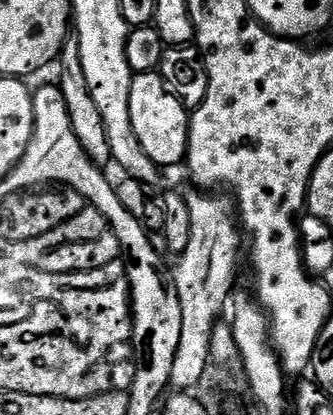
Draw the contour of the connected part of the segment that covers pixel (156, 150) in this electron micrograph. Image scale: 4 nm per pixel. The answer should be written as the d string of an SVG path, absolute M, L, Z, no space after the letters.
M159 72L138 74L133 77L130 88L130 124L134 124L134 136L142 144L142 152L161 168L176 166L188 157L188 124L190 112L174 96L174 92Z

